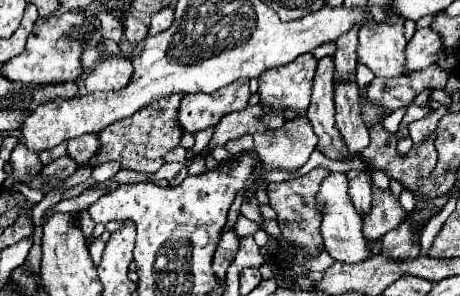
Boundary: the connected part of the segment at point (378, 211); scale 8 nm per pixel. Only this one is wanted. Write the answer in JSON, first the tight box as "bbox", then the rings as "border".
{"bbox":[364,188,406,240],"border":[[[374,188],[374,204],[364,218],[364,236],[368,240],[378,240],[386,232],[398,228],[404,218],[406,212],[400,208],[400,202],[392,196],[392,192],[380,192],[378,188]]]}

